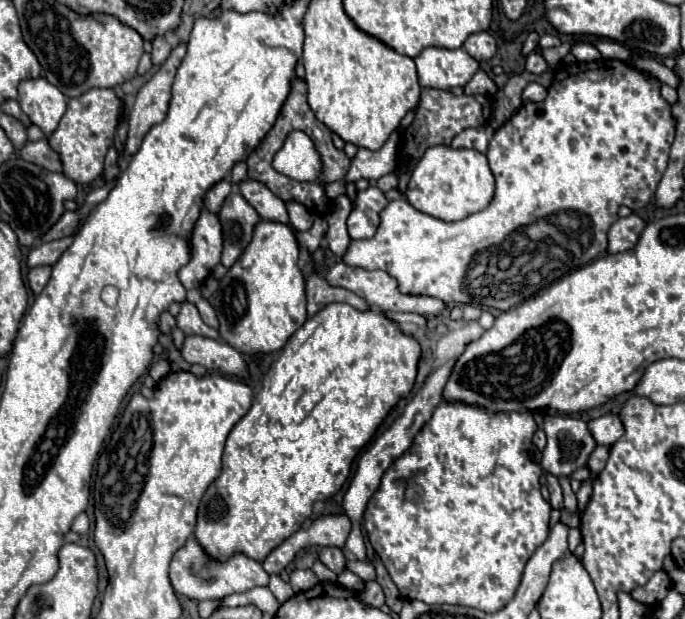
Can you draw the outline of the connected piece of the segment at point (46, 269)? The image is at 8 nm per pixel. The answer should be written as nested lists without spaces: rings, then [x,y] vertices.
[[[35,266],[29,270],[29,286],[35,294],[39,294],[45,288],[49,274],[51,274],[51,266]]]

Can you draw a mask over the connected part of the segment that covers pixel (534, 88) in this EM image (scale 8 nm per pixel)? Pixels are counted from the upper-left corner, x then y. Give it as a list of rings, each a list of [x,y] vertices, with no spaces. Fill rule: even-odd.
[[[531,82],[525,90],[523,90],[523,100],[525,102],[543,102],[547,96],[547,88],[543,88],[537,82]]]

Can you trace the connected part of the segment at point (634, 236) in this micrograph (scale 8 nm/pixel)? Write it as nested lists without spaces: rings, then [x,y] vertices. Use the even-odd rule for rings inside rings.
[[[631,214],[627,218],[619,218],[607,232],[607,238],[609,238],[607,252],[615,254],[615,252],[631,250],[637,244],[643,228],[645,228],[645,222],[637,214]]]

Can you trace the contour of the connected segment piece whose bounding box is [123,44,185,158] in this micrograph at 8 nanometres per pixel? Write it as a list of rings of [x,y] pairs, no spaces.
[[[185,44],[175,46],[161,70],[137,92],[133,108],[129,112],[129,136],[123,148],[125,158],[131,158],[139,150],[143,136],[167,116],[167,108],[171,102],[171,84],[183,56]]]

